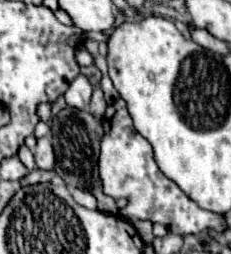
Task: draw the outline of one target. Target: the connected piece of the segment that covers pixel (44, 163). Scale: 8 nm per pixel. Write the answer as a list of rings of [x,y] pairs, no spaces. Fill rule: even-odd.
[[[46,137],[38,139],[34,157],[36,157],[36,167],[38,167],[38,169],[42,169],[42,171],[52,171],[52,169],[54,169],[56,159],[54,159],[54,149],[52,149],[50,139],[46,139]]]

